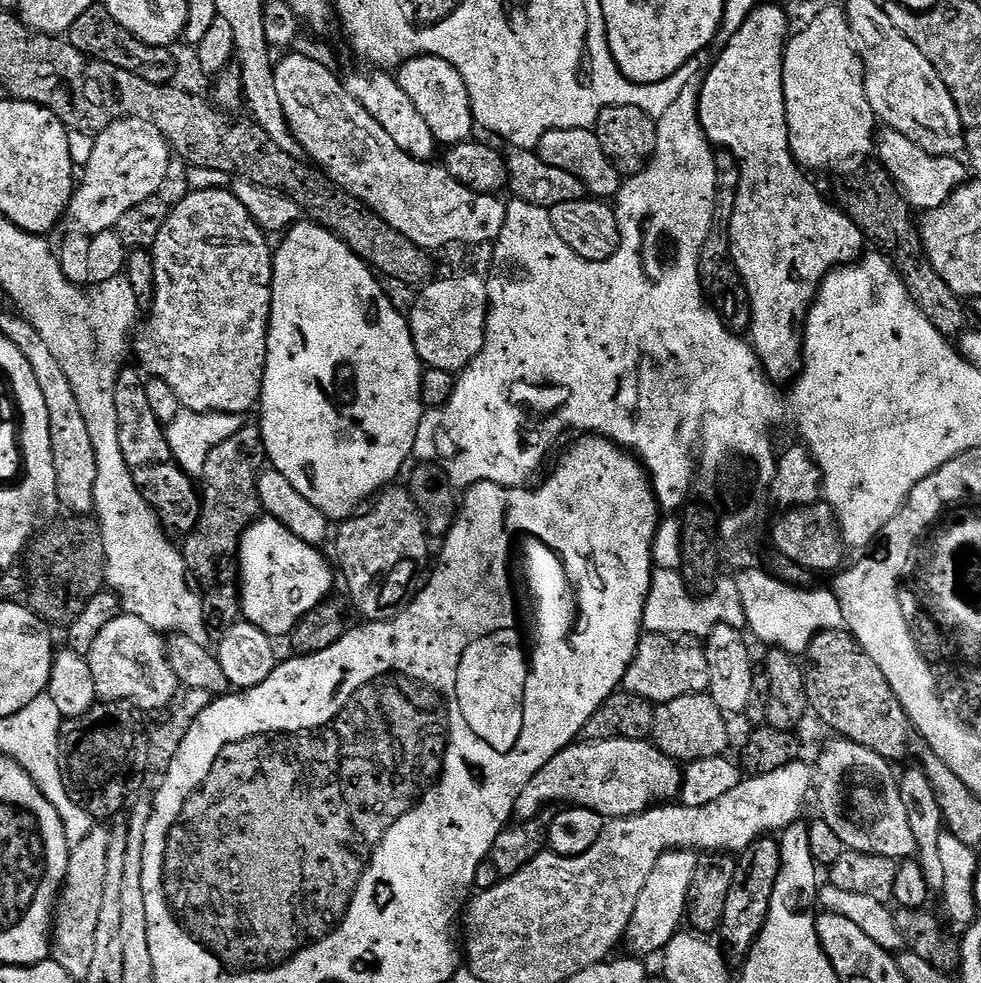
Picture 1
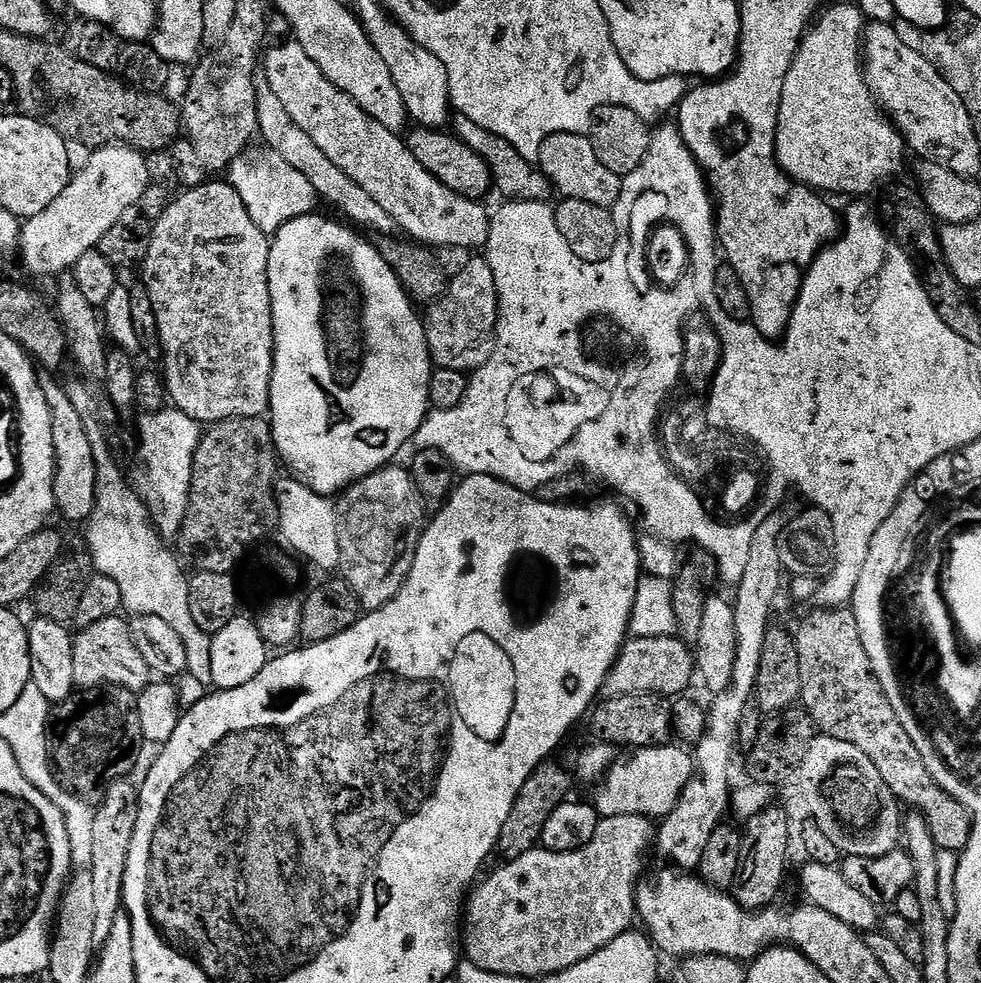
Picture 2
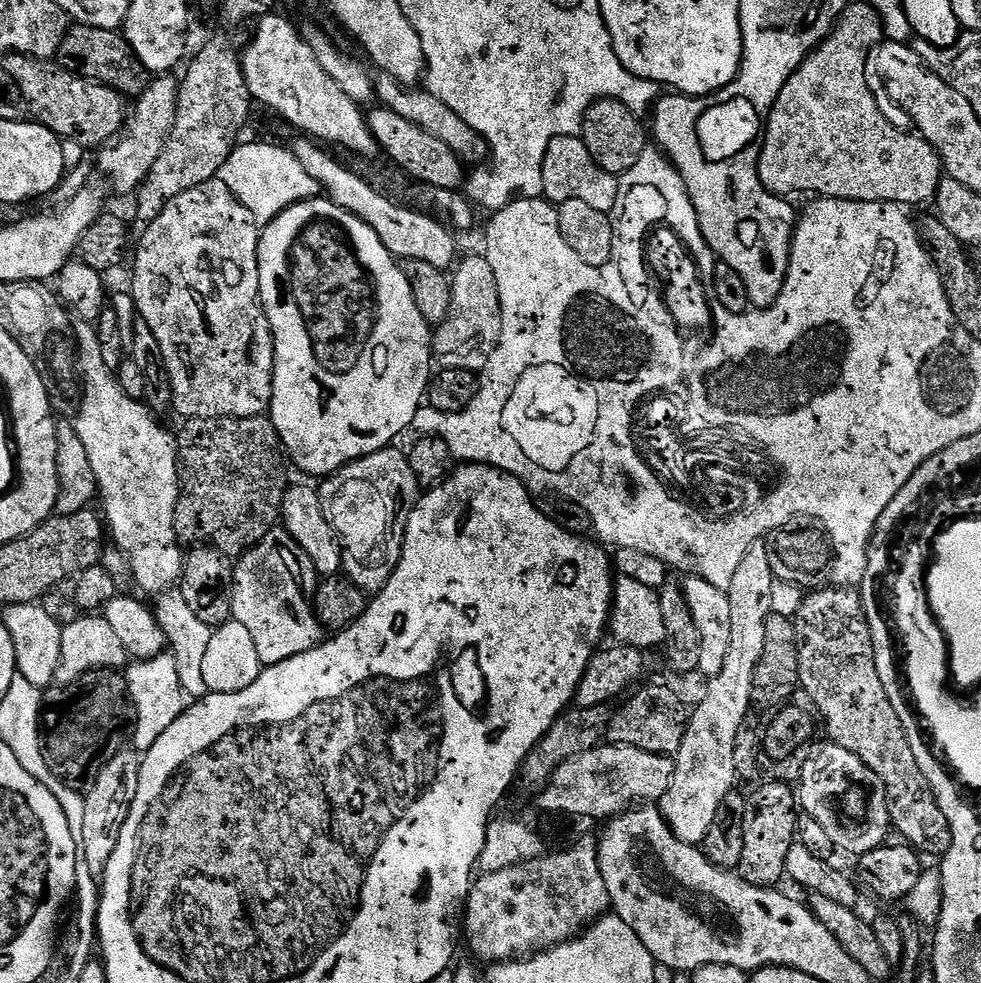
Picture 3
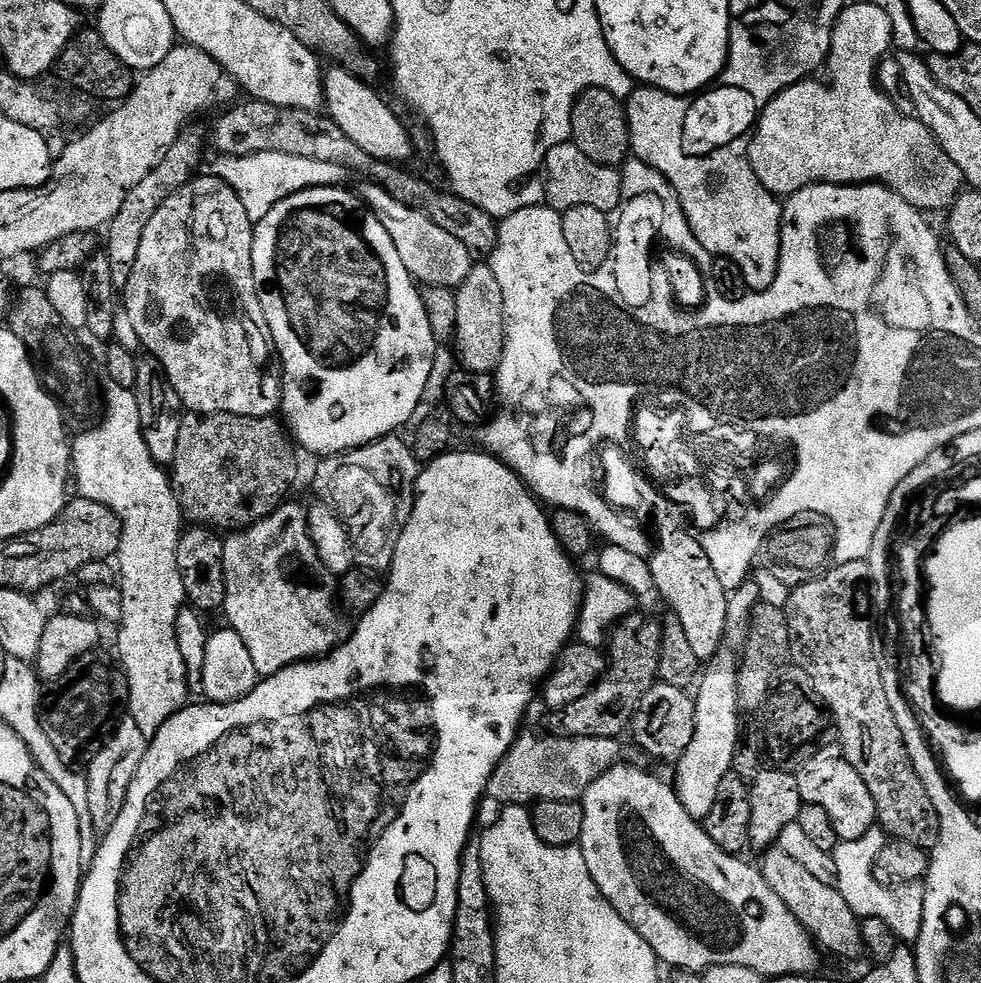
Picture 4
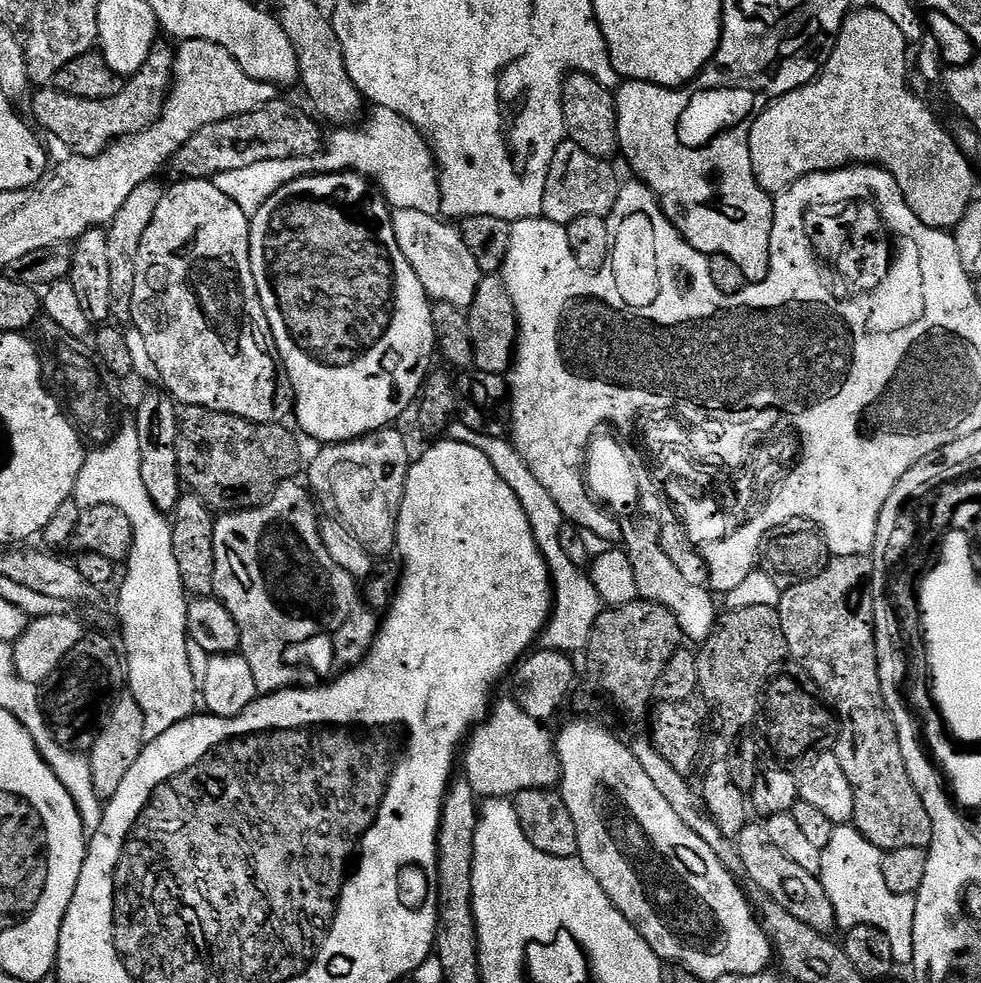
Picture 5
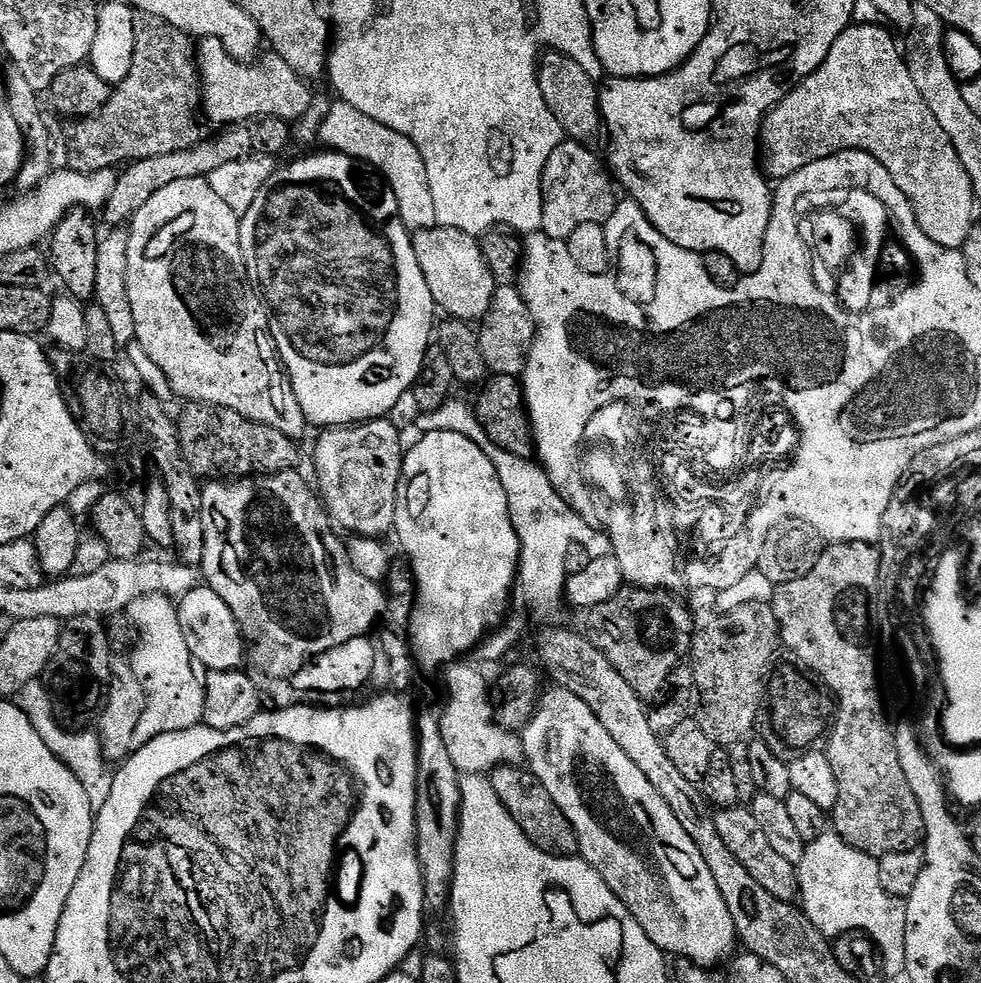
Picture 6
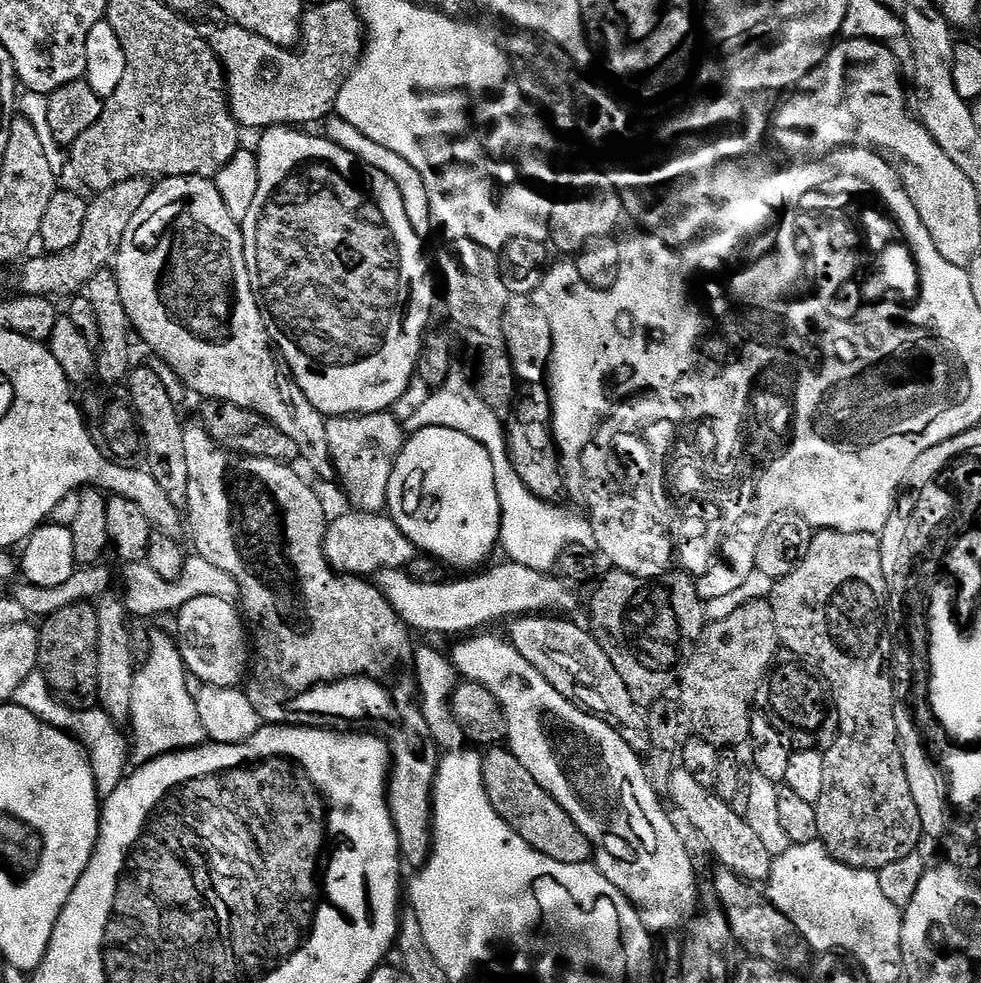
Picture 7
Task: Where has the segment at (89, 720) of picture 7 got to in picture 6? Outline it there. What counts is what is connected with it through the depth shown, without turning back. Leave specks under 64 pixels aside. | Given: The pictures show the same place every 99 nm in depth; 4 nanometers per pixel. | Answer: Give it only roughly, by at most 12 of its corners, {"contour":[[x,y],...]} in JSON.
{"contour":[[43,683],[14,703],[42,742],[82,782],[92,809],[106,806],[114,772],[99,735],[61,726]]}

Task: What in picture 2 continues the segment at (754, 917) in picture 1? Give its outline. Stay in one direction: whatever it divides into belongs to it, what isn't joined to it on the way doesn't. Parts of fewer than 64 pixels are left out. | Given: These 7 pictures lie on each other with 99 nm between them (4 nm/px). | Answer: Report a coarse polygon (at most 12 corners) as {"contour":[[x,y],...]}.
{"contour":[[777,806],[742,828],[730,895],[748,912],[777,903],[794,828]]}

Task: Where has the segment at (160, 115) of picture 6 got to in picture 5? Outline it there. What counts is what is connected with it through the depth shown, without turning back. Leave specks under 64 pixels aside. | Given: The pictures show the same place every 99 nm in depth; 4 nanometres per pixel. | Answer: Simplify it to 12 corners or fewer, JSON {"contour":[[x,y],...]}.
{"contour":[[157,47],[114,98],[54,86],[32,116],[71,155],[96,156],[160,117],[171,47]]}

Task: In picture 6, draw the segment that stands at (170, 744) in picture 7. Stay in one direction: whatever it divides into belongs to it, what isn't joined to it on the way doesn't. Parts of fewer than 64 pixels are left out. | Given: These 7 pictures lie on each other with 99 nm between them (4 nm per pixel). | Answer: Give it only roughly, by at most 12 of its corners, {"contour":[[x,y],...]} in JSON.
{"contour":[[139,596],[130,663],[148,696],[134,749],[204,719],[177,605]]}

